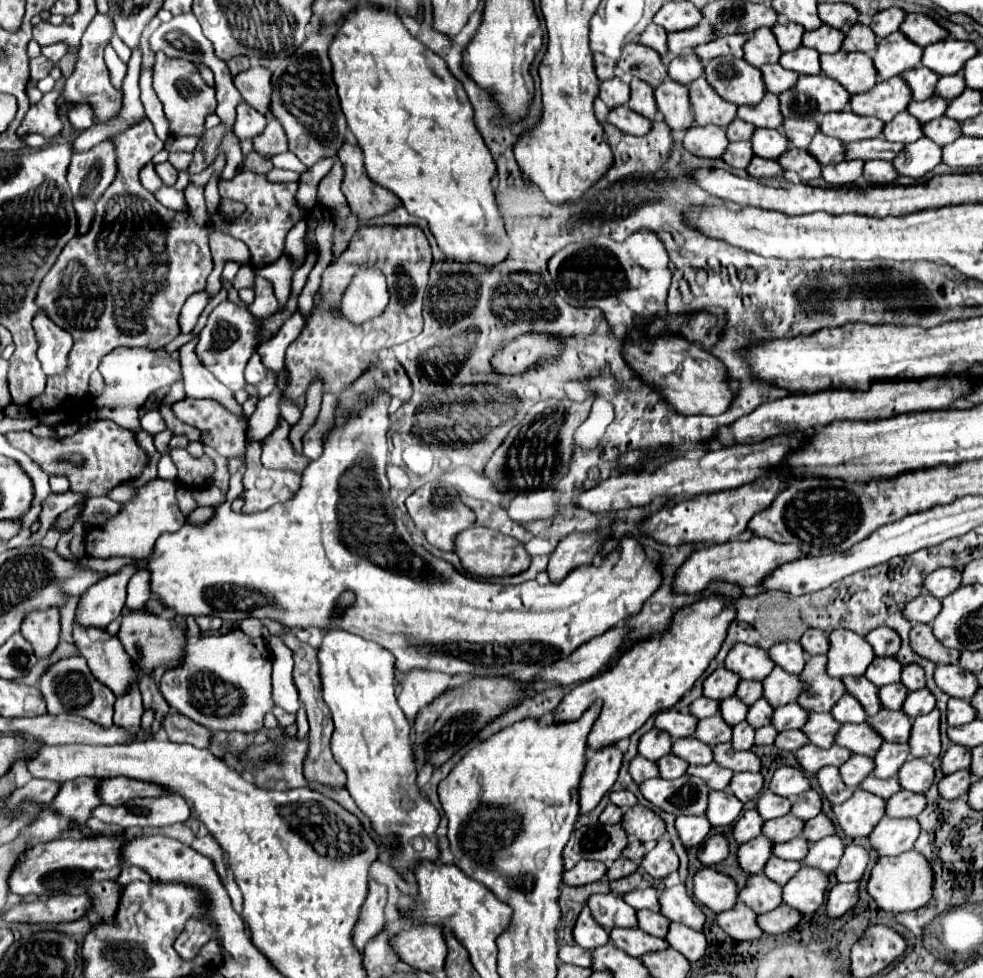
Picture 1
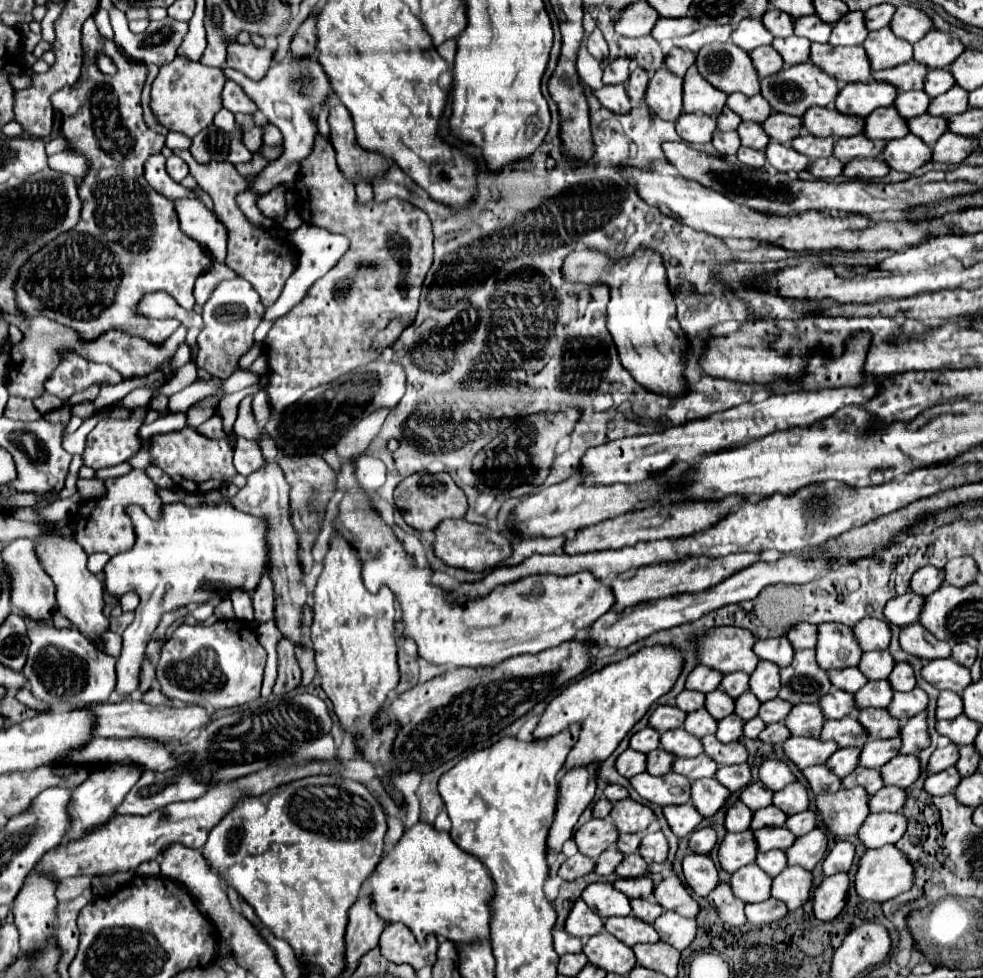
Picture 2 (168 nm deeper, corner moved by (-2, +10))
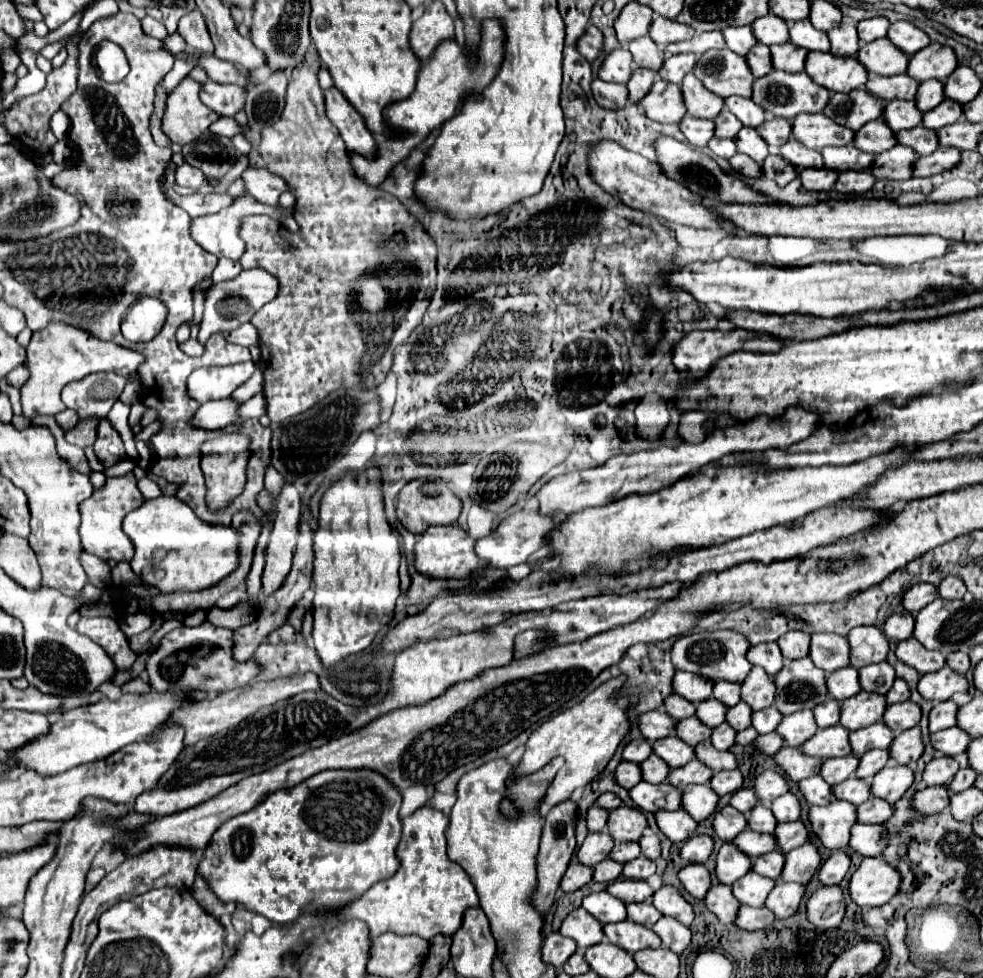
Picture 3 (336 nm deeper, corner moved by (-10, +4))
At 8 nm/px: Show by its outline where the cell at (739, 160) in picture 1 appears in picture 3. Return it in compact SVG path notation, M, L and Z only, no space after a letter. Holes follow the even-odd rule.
M713 138L709 142L709 148L711 148L713 154L717 154L717 156L721 156L725 160L729 160L729 158L733 158L737 154L735 140L729 140L729 138Z

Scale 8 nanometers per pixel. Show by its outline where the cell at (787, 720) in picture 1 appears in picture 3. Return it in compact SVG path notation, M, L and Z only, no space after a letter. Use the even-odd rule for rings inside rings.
M769 706L769 708L759 710L759 712L753 714L751 726L753 726L759 734L769 734L769 732L773 732L773 730L781 724L781 718L783 718L783 714L781 714L775 706Z

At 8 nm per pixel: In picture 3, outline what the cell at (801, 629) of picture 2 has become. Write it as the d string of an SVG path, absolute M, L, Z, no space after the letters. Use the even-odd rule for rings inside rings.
M791 630L785 636L781 636L777 640L783 656L787 660L797 660L809 654L809 642L811 642L811 634L801 632L801 630Z

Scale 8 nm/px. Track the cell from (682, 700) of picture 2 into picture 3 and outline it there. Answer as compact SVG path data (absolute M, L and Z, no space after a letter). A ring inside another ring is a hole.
M677 694L669 696L669 700L665 700L665 710L667 710L667 714L673 716L675 720L691 718L691 716L695 716L695 712L697 712L697 708L695 708L693 702L689 702L689 700L685 700L685 698L677 696Z

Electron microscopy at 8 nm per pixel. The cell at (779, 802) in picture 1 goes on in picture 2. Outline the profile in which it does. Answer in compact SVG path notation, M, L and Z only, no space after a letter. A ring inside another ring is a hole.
M755 782L755 784L749 784L741 790L739 794L739 800L749 808L749 810L759 810L759 808L765 808L771 804L771 798L773 798L773 792L767 790L763 784Z

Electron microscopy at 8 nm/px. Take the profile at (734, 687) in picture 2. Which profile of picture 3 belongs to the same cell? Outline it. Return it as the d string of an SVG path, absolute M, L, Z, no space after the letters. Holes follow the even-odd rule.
M725 680L715 682L713 696L727 706L735 706L741 702L741 684L733 684L733 682L725 682Z

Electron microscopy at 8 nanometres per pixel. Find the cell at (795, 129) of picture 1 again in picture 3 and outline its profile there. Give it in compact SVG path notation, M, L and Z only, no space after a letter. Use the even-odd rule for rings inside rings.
M773 116L769 118L765 124L761 124L757 128L757 132L763 136L763 140L771 146L771 148L779 148L781 144L785 144L791 136L791 122L785 120L785 118L779 118L779 116Z

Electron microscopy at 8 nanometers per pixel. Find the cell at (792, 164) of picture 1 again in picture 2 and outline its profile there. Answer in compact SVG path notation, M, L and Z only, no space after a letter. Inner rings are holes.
M773 140L765 148L765 158L777 172L801 172L809 166L809 160L803 154L797 154L789 146L781 146Z

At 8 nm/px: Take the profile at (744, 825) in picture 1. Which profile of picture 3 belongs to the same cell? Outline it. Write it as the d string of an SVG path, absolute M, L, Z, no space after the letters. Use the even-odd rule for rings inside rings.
M725 806L715 814L713 828L721 840L729 842L747 828L747 818L741 812L737 812L733 806Z

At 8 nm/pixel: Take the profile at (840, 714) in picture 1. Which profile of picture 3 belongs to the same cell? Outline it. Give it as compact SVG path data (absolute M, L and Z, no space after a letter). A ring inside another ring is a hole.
M835 698L825 700L825 704L819 704L815 708L815 722L819 728L829 728L839 724L839 716L841 716L841 702Z

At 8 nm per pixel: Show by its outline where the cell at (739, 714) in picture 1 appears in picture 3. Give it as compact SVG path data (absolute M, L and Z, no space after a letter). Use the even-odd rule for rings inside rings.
M709 698L709 700L703 700L703 702L697 704L697 716L701 716L701 720L711 728L723 724L725 714L727 714L727 706L719 700Z

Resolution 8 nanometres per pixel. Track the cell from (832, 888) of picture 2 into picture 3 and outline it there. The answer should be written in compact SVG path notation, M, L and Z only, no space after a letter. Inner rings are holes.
M821 886L807 900L807 918L817 928L839 928L845 916L845 900L841 886Z

